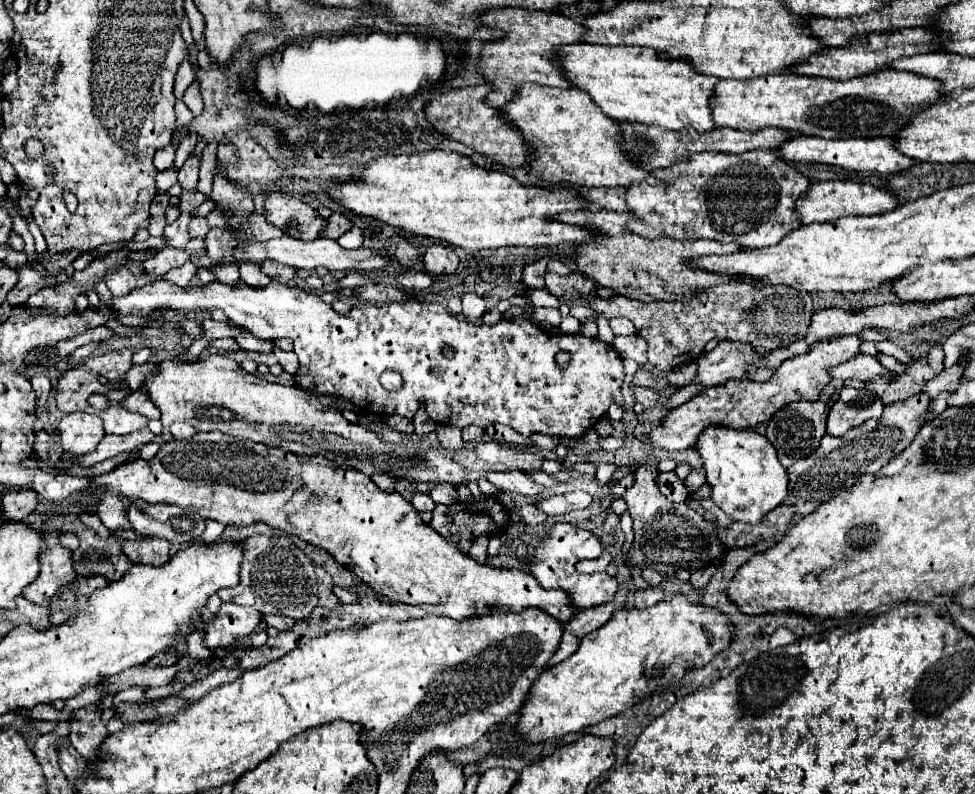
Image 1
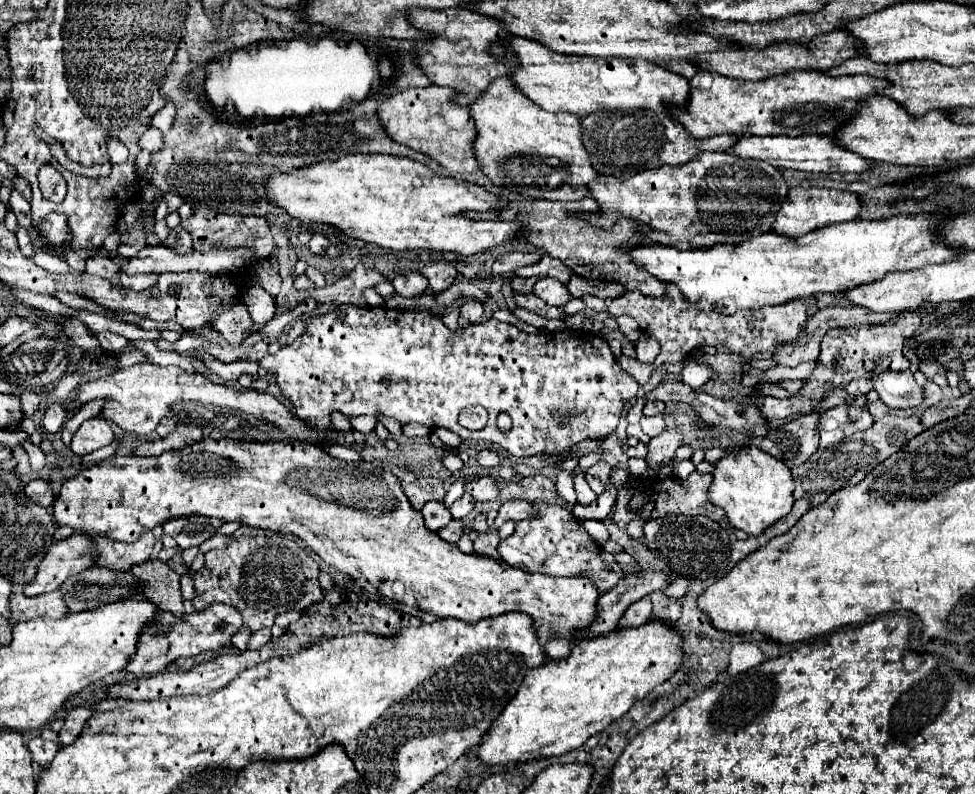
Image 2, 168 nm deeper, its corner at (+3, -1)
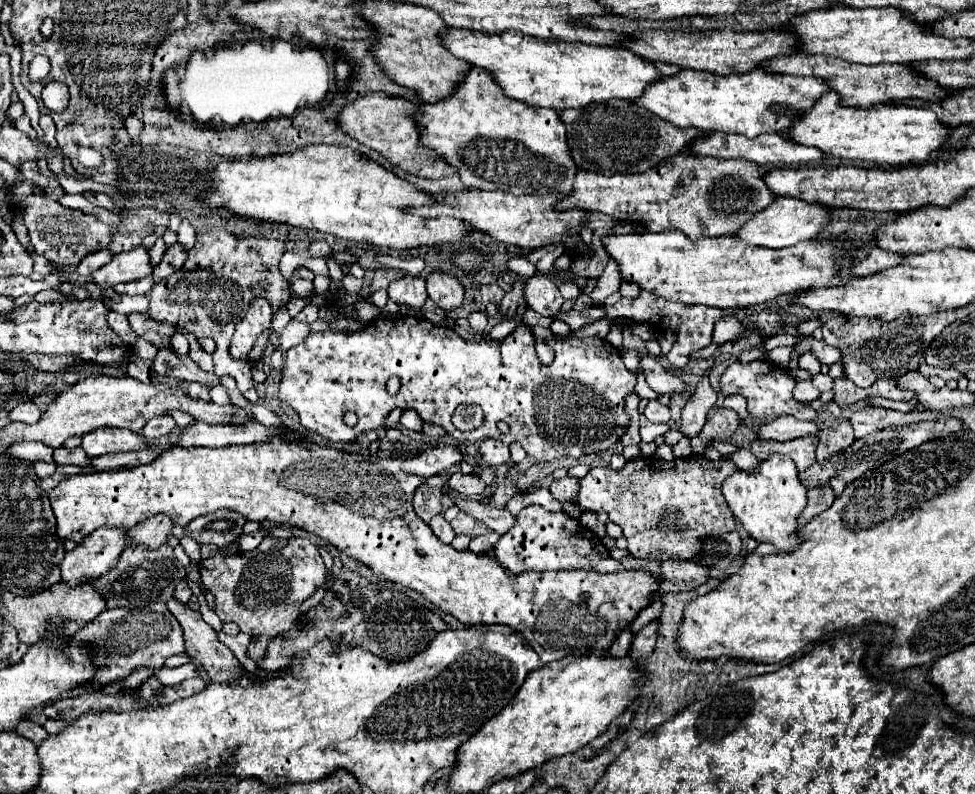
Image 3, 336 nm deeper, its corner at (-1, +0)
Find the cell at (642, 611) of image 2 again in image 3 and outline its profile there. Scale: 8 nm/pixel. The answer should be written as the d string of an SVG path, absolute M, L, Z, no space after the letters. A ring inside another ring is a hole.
M627 626L623 630L623 634L617 636L617 640L611 644L609 648L609 654L611 656L621 656L621 654L627 654L629 648L631 648L631 642L633 642L633 632L631 632L631 626Z

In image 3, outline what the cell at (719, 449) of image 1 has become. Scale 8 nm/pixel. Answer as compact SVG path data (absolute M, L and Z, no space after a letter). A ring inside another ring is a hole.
M773 454L767 460L761 460L753 472L737 470L723 482L721 490L731 512L743 524L751 538L755 538L757 542L773 544L781 552L791 552L795 548L795 520L807 506L807 490L799 482L797 468L791 458Z

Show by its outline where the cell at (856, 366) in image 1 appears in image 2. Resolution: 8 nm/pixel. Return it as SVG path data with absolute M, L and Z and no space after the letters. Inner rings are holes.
M911 371L877 375L877 379L873 381L873 387L879 393L881 401L891 409L919 407L925 399L923 387L915 383Z

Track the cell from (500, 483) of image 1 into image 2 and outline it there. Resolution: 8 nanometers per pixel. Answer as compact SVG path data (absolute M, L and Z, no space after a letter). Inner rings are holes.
M475 477L467 483L465 491L471 493L475 501L493 501L497 499L497 493L499 493L493 477Z

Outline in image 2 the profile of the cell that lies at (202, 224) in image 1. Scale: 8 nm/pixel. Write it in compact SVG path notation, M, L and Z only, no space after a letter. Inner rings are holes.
M179 225L179 227L171 229L171 233L169 233L167 241L165 241L165 247L175 249L179 255L185 255L185 253L191 251L191 249L189 249L189 247L191 247L191 237L189 237L187 231Z

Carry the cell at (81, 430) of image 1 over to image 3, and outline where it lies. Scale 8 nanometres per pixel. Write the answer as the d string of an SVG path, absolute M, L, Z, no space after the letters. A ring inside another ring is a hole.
M93 430L93 434L83 436L83 450L87 456L103 456L109 452L133 452L147 446L147 442L131 430Z

